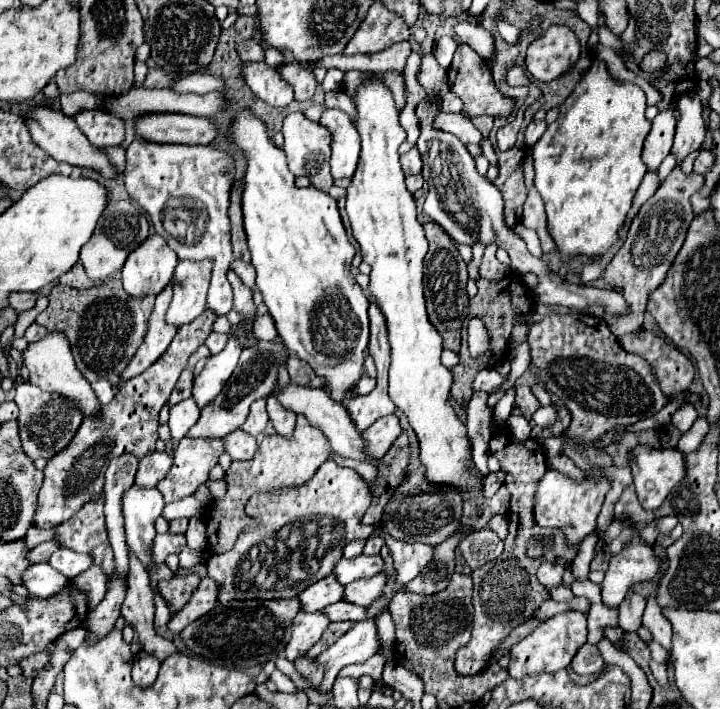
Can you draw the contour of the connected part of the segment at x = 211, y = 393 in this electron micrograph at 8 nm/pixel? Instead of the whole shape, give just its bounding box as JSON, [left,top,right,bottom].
[192,332,242,408]

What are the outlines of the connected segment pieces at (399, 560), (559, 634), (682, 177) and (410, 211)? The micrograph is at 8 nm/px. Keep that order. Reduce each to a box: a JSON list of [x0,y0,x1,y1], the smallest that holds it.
[[386,538,436,584],[508,610,588,680],[602,166,704,336],[346,80,474,488]]

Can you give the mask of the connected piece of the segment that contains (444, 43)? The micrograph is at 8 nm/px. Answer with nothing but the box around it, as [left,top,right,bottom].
[432,36,458,68]

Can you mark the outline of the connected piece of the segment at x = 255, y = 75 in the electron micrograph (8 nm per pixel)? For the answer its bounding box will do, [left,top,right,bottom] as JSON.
[242,62,294,108]

